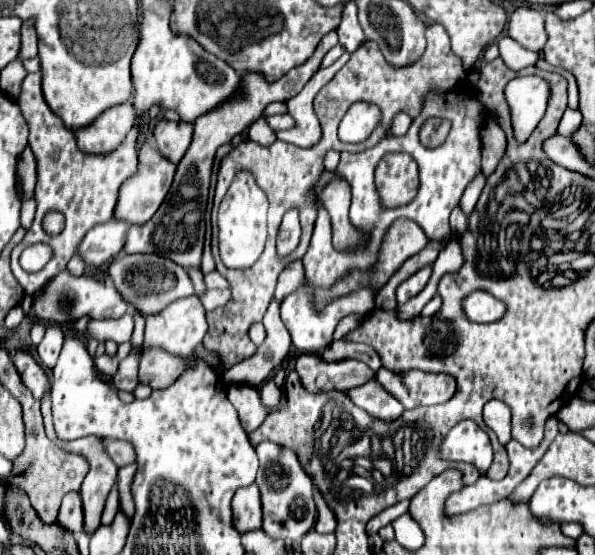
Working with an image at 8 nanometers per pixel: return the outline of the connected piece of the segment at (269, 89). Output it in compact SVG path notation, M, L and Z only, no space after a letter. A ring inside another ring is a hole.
M335 31L327 33L317 45L315 53L303 65L291 69L275 83L267 83L265 77L259 73L245 73L243 77L245 99L229 101L219 109L201 115L201 119L197 119L193 125L195 127L193 143L187 149L181 163L177 165L175 181L171 185L169 195L165 197L163 205L159 207L153 219L149 219L145 225L135 225L127 231L125 253L157 253L161 257L169 257L171 261L177 261L181 267L201 269L201 255L203 255L203 241L205 241L205 207L207 207L207 193L209 193L209 179L211 179L215 151L221 145L229 143L235 135L251 127L263 115L263 109L269 103L287 101L289 97L295 97L305 87L305 83L315 75L327 51L335 45L337 45L337 33Z

